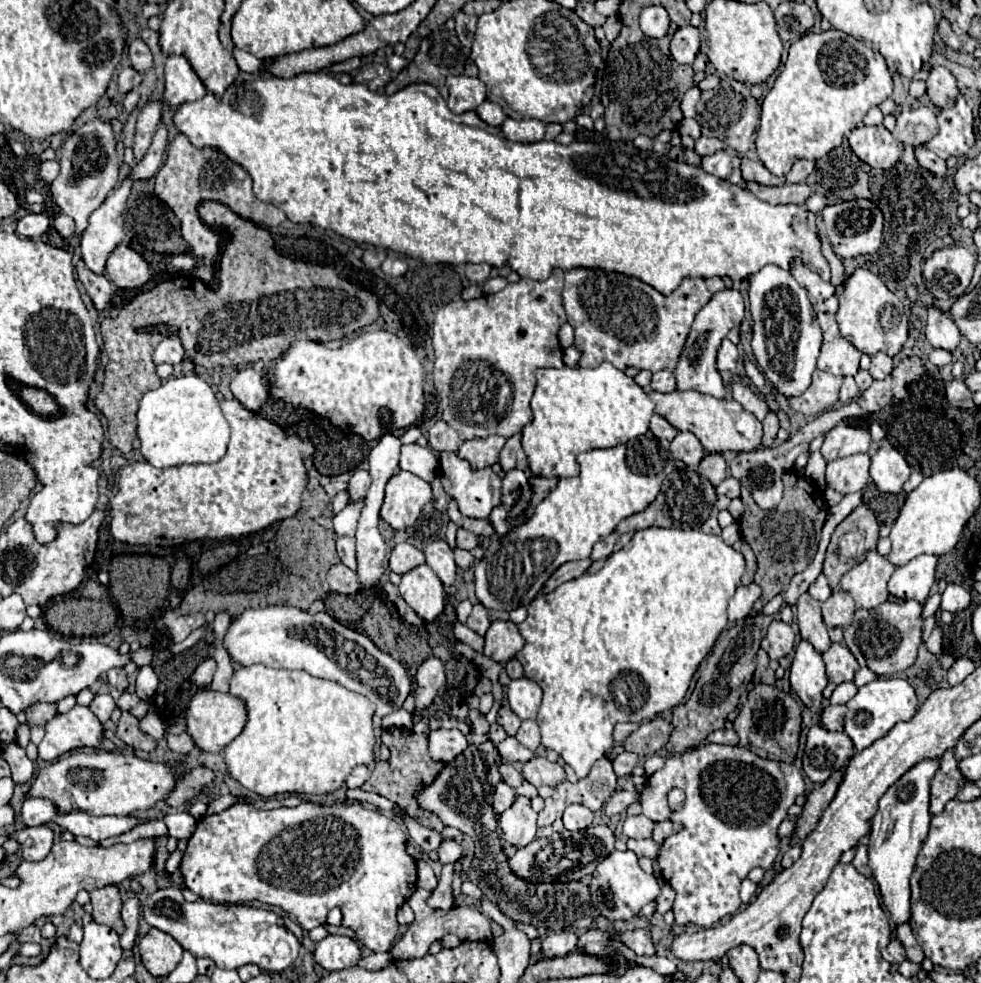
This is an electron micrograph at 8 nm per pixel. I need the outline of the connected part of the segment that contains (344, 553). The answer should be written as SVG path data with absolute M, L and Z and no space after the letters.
M338 537L336 549L338 549L342 563L354 571L356 569L356 541L354 541L354 537Z

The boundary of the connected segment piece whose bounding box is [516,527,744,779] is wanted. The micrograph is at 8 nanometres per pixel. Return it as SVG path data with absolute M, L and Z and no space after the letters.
M648 527L648 529L636 531L634 537L630 539L630 543L626 543L622 549L614 551L604 561L604 567L598 573L582 575L578 579L562 583L552 593L538 595L528 605L526 621L518 625L520 635L524 637L526 645L522 647L522 651L516 653L516 659L524 667L524 677L528 677L534 683L538 683L542 687L542 691L544 691L544 701L540 705L538 719L536 719L536 723L540 727L540 733L542 733L542 745L546 749L556 751L576 771L576 775L582 779L582 777L586 777L590 773L592 765L598 759L602 759L606 755L606 751L612 749L612 743L614 743L612 741L612 731L614 731L616 723L620 723L620 721L634 721L634 723L650 721L658 713L676 707L686 697L686 691L690 687L690 681L692 681L698 665L710 653L716 637L726 627L728 599L734 595L736 587L740 585L742 573L744 573L744 557L738 551L734 551L734 547L726 545L722 541L722 537L718 537L718 535L708 535L708 533L702 533L700 529L684 531L684 529L674 529L674 527L672 529Z

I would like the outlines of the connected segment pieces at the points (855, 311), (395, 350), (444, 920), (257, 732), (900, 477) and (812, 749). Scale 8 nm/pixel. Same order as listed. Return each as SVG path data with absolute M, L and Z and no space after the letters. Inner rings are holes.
M856 269L846 281L844 291L838 297L840 307L836 313L836 321L840 327L842 337L846 337L858 351L876 355L878 351L888 353L894 357L904 341L908 339L908 311L904 311L904 305L896 295L884 285L880 277L870 273L868 269Z
M372 331L362 333L354 341L330 349L324 343L318 341L296 341L282 353L282 357L272 365L272 373L276 375L276 383L272 385L272 393L296 407L304 407L308 411L314 411L322 417L328 417L336 427L342 431L358 433L366 441L380 439L386 431L398 431L410 427L424 411L424 369L410 347L410 343L404 343L394 333L388 331ZM380 409L390 411L390 425L384 425L380 419Z
M416 887L416 891L412 893L412 897L408 899L408 905L412 907L412 911L416 913L414 923L410 925L410 929L402 935L402 939L392 947L392 957L394 959L418 959L424 957L428 953L428 947L432 941L442 939L442 935L446 933L454 933L458 935L462 941L492 941L492 927L490 927L490 919L474 905L456 905L448 911L444 909L432 909L426 901L430 897L428 889Z
M250 665L234 671L230 679L230 695L244 701L248 721L242 733L226 745L224 761L232 779L260 797L272 797L278 793L328 795L344 785L356 765L370 765L374 761L374 703L344 685L338 685L336 681L318 679L306 671Z
M880 447L872 455L870 475L876 487L884 493L902 493L902 485L908 481L912 467L894 447Z
M820 725L810 727L804 749L804 773L814 783L824 783L830 773L848 765L854 745L846 733L832 733Z

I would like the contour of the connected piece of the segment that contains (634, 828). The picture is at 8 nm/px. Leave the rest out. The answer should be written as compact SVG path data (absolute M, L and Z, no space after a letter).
M644 815L626 817L626 821L624 821L624 835L632 837L632 839L650 837L652 829L654 829L654 823L648 817L644 817Z

